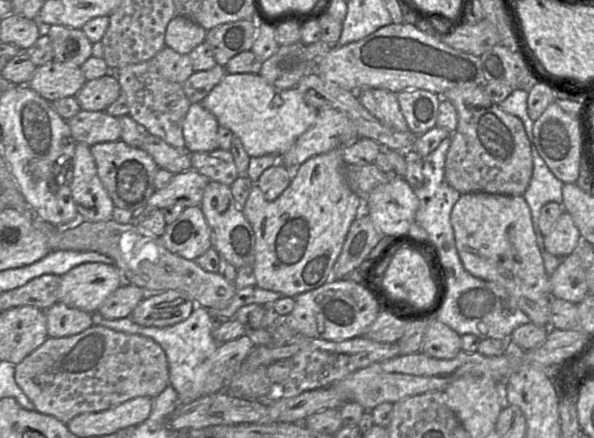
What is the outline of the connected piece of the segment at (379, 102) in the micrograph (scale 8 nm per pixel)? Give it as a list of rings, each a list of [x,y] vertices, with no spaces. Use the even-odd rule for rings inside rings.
[[[377,88],[360,89],[356,93],[362,106],[382,123],[391,129],[409,131],[395,93]]]

